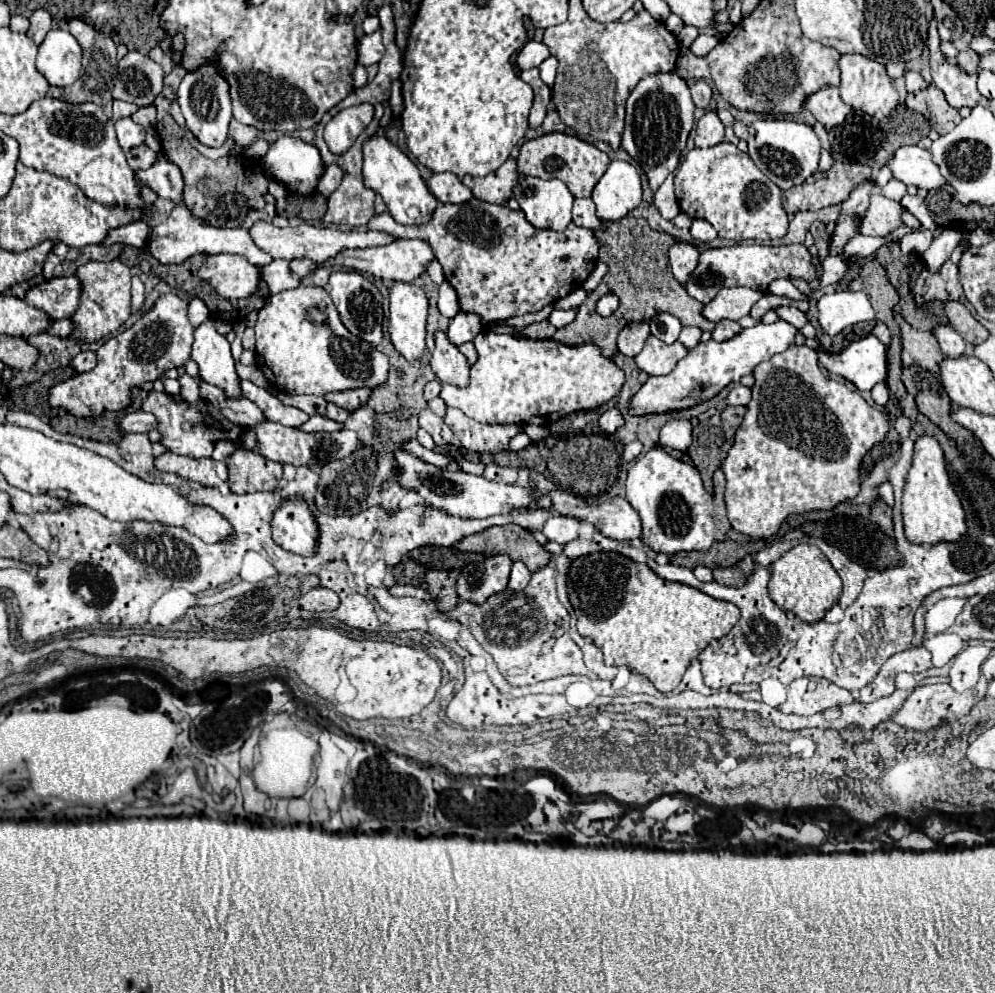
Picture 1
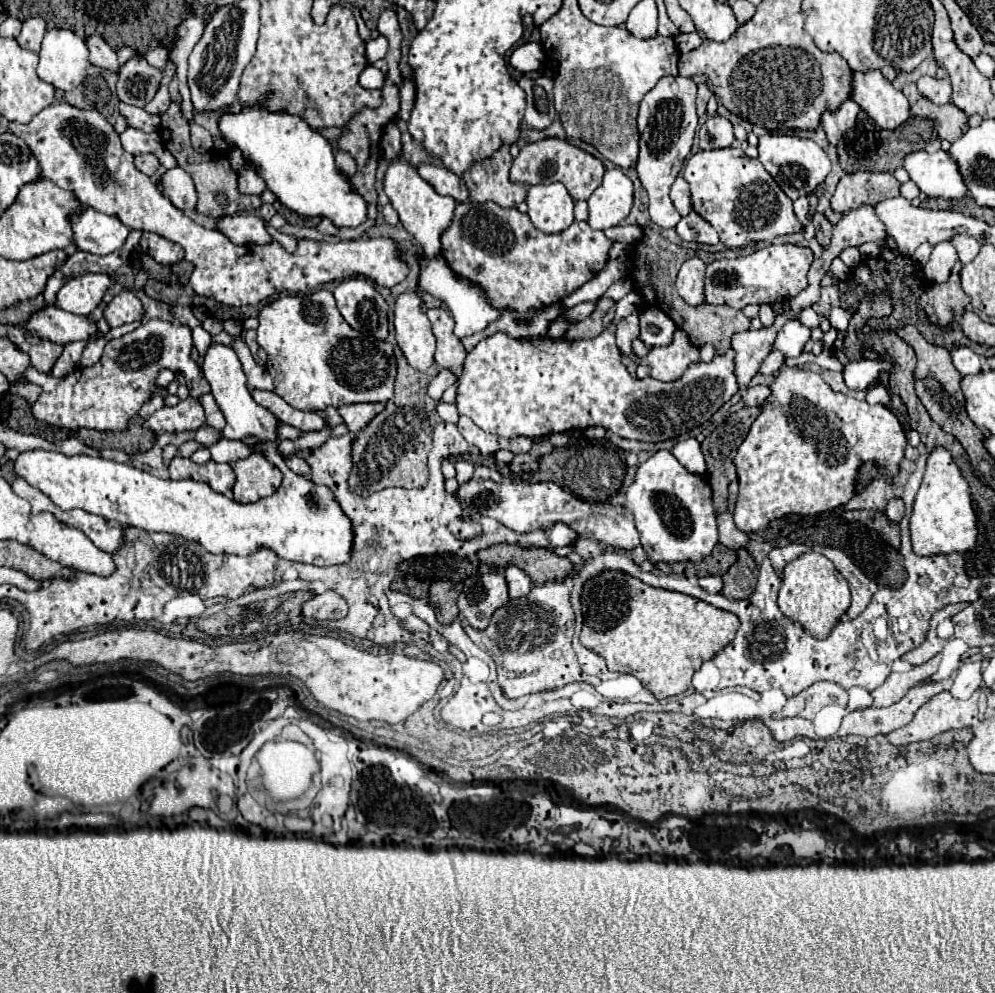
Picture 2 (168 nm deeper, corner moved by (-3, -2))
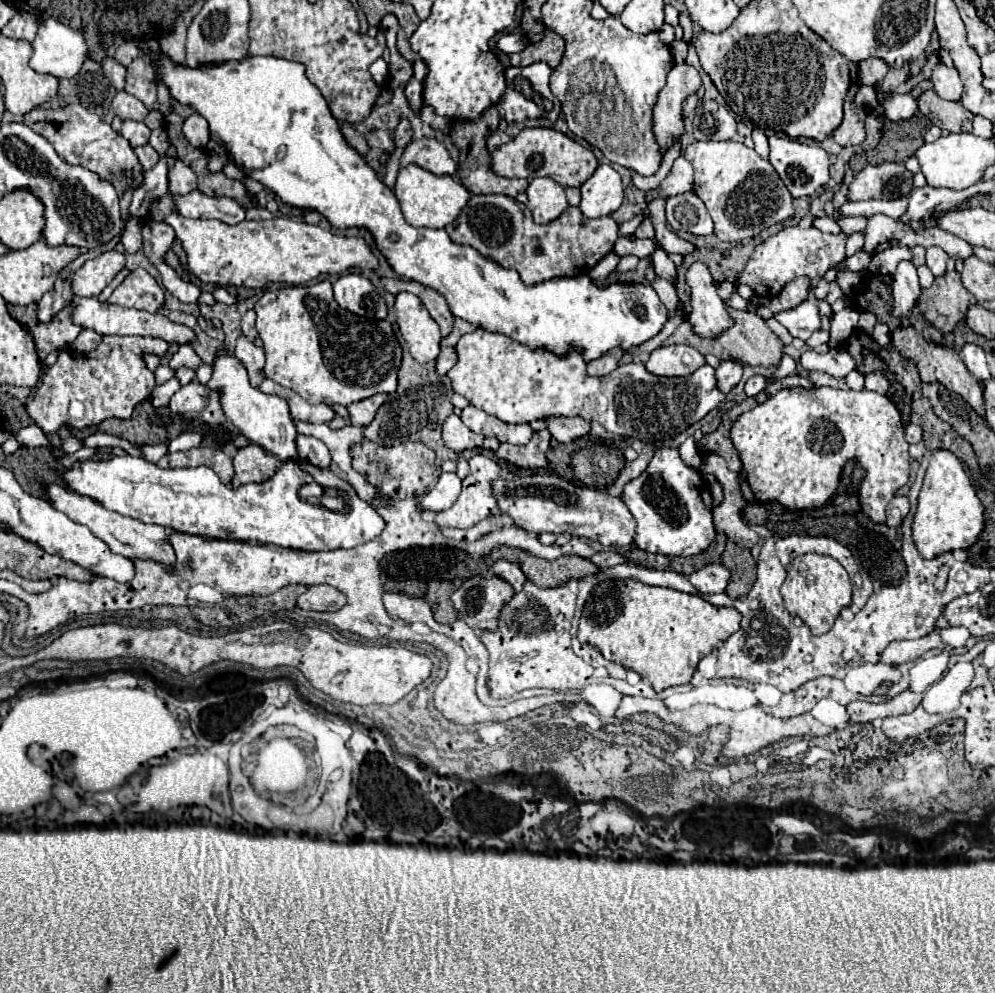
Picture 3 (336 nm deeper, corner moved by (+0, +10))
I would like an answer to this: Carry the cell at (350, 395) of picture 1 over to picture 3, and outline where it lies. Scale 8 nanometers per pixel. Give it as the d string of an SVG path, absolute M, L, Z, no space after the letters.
M379 393L379 395L375 395L375 397L367 397L367 399L363 399L363 401L351 403L351 405L347 407L351 423L357 425L357 427L369 425L369 423L373 421L373 417L375 417L375 411L379 409L381 403L385 403L385 399L387 399L387 395L385 395L385 393Z

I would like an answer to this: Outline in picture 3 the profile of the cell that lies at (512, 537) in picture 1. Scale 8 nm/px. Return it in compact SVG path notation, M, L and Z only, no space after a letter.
M495 547L489 555L493 561L507 559L515 565L519 565L529 581L533 581L539 587L555 587L563 585L567 579L583 579L587 575L597 573L599 569L577 555L563 555L553 561L535 557L531 553L523 553L523 549L511 549L511 547Z

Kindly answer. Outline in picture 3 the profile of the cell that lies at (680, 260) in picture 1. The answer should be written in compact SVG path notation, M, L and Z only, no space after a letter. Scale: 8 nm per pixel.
M703 261L689 265L685 273L685 283L691 287L691 315L693 331L701 337L717 337L723 329L733 325L733 319L725 311L725 303L715 291L715 281L709 267Z

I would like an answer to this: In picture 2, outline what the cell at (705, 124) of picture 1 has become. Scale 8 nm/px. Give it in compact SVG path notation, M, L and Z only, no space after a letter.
M720 115L710 117L698 131L700 149L724 149L734 141L732 123Z

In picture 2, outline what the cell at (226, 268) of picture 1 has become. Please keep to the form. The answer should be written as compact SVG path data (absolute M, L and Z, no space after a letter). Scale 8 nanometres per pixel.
M56 103L42 109L30 123L10 123L10 133L24 139L38 157L42 175L60 189L72 191L84 205L102 213L114 213L128 229L158 233L184 249L184 259L194 265L190 287L204 297L224 305L258 305L274 293L308 291L330 281L344 281L352 275L364 275L382 287L400 283L408 267L398 259L398 249L390 239L358 239L358 241L314 241L298 239L296 251L288 253L278 241L266 245L234 245L220 231L206 229L176 209L164 197L148 175L134 167L134 157L120 145L114 127L96 111L82 111L68 103Z

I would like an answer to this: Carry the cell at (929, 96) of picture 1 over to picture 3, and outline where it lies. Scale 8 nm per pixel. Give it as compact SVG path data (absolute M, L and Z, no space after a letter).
M925 91L921 93L921 97L917 99L919 103L919 111L929 117L929 121L949 133L963 133L963 131L971 131L971 119L973 113L963 109L961 103L957 101L945 101L939 95L935 95L933 91Z

